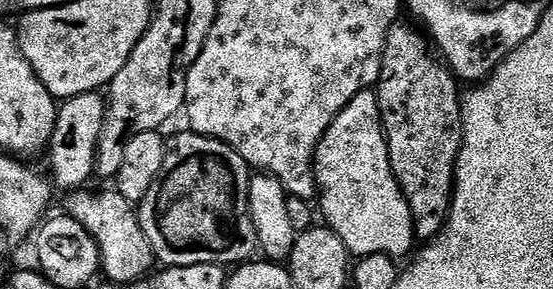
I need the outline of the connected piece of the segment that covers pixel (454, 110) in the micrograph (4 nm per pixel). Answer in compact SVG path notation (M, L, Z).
M397 21L391 26L387 44L383 46L381 73L377 84L379 116L387 135L389 161L395 180L411 210L416 240L430 241L443 232L447 216L451 213L451 196L455 193L455 162L463 147L463 104L460 84L451 68L437 58L428 36L418 26L410 27L403 22Z

